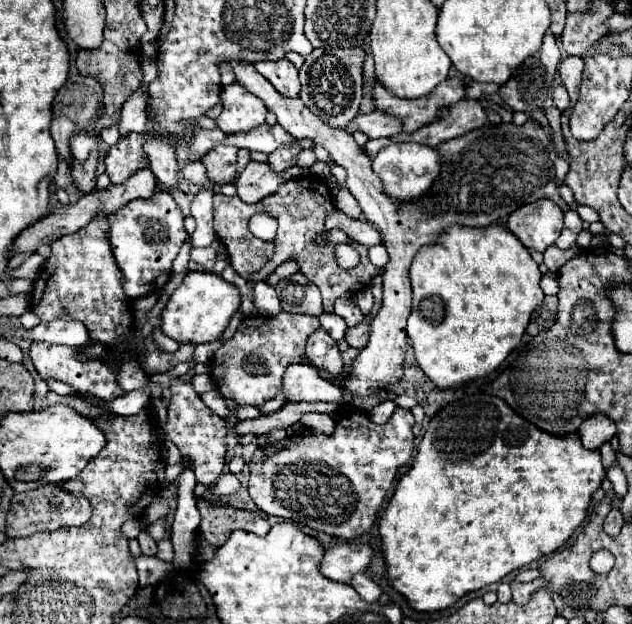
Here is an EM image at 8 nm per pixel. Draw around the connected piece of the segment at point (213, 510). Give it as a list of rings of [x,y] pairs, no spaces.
[[[196,497],[196,505],[202,515],[196,537],[202,537],[208,545],[224,545],[236,529],[246,529],[256,535],[266,535],[270,531],[270,523],[260,513],[238,509],[230,503],[206,501],[204,497]]]

